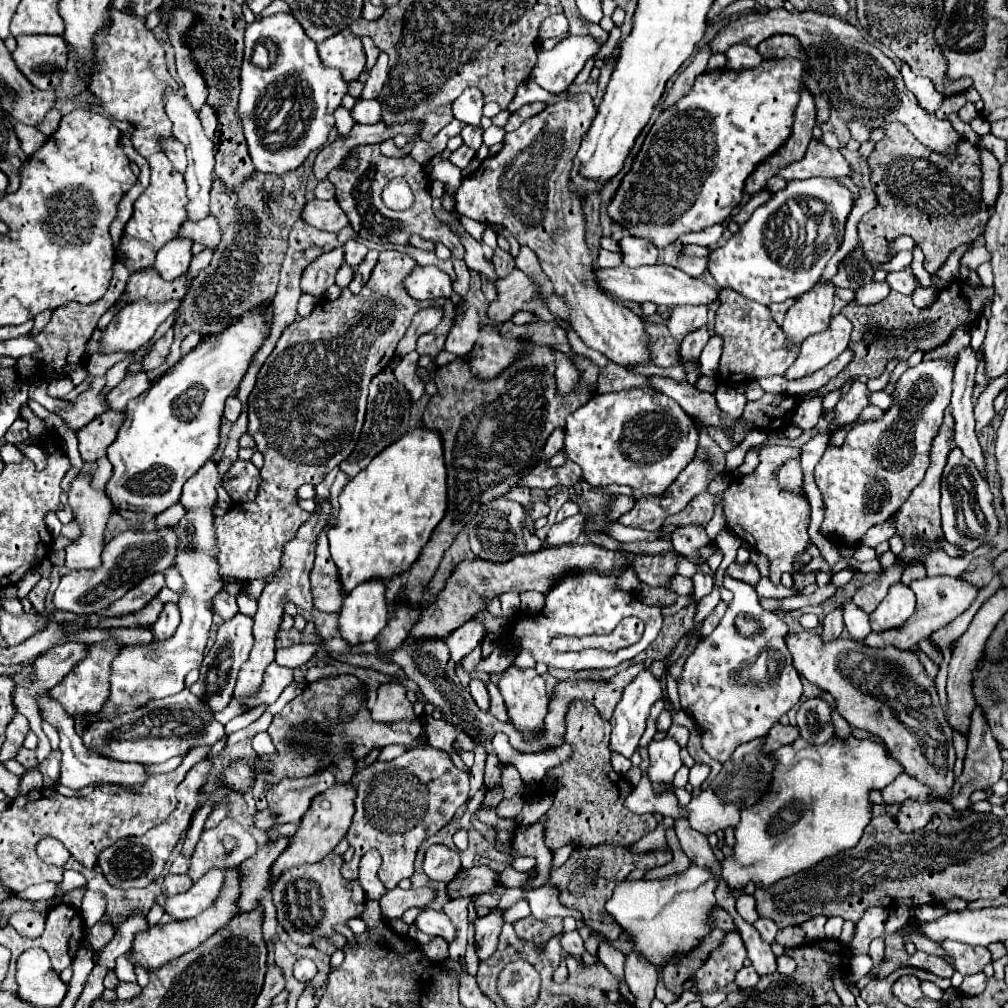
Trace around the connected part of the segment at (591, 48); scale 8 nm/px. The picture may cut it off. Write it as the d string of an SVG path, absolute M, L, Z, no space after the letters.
M570 35L554 49L538 53L538 63L532 69L532 79L548 93L560 95L572 85L584 63L594 57L600 47L602 45L592 37Z

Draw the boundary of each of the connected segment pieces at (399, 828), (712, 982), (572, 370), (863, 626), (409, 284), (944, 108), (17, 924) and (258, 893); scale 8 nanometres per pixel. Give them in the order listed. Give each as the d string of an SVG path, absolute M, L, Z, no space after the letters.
M430 745L410 749L388 763L372 763L360 769L352 777L358 795L354 821L346 835L354 847L354 857L342 865L342 877L358 879L358 863L368 849L378 849L382 855L378 877L386 889L394 889L402 879L412 877L418 847L426 837L436 835L448 825L454 811L466 801L470 789L468 779L464 771L456 769L448 751Z
M736 931L727 932L724 937L724 945L714 951L704 967L694 975L696 989L698 991L712 991L712 989L724 989L728 983L734 981L734 975L742 969L742 963L746 959L746 949Z
M554 351L556 355L556 363L558 363L558 369L556 369L556 383L558 383L558 393L560 395L568 395L576 383L578 383L578 365L574 361L570 361L564 353L560 351Z
M848 599L848 601L844 603L844 623L846 623L846 629L848 629L850 637L852 637L852 639L858 639L858 641L862 641L862 639L872 631L872 629L870 629L868 615L866 615L862 609L858 609L858 607L852 603L852 599Z
M416 265L404 279L404 289L410 297L418 301L432 301L440 297L450 297L452 281L450 277L434 265Z
M960 93L960 95L952 95L952 97L944 97L942 105L940 105L938 111L936 111L936 117L938 117L938 119L946 119L952 111L958 111L964 103L966 103L964 93Z
M22 911L10 917L10 925L24 937L36 938L44 931L44 915L38 911Z
M278 837L276 841L268 841L254 857L246 859L238 869L242 871L242 897L238 901L240 911L254 911L258 905L262 907L262 929L268 945L268 961L274 961L272 935L276 933L276 907L272 903L270 885L272 885L272 863L288 845L288 837Z

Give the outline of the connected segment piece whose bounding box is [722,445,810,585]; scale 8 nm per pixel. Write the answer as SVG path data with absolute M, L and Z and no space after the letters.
M768 445L760 451L760 465L754 473L742 475L732 481L732 485L724 491L724 515L726 527L746 541L752 549L760 551L770 561L770 581L780 585L782 573L796 573L800 565L796 563L798 553L804 553L810 537L808 537L808 521L810 521L810 505L804 495L790 493L776 481L776 471L788 461L800 459L798 447L786 445Z

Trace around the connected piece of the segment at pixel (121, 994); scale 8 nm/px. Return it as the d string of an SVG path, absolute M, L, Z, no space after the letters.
M120 983L120 985L116 987L116 995L118 995L120 1001L130 1001L130 999L138 997L140 991L142 991L142 989L140 989L140 985L136 985L136 983Z

